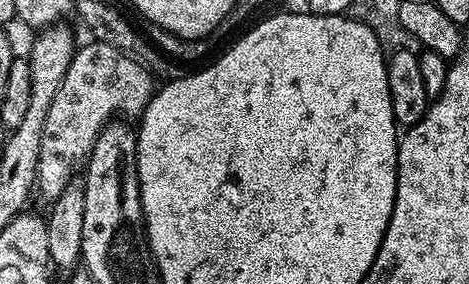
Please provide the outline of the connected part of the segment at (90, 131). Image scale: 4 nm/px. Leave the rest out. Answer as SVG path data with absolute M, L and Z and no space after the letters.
M96 39L90 42L90 45L82 49L80 46L74 52L71 67L67 67L67 75L63 75L63 83L59 83L59 91L55 91L51 111L47 111L47 119L43 123L35 189L49 203L74 180L76 173L73 172L77 168L78 172L88 162L95 139L99 139L103 127L120 117L140 118L155 92L154 74L145 66L107 43Z

